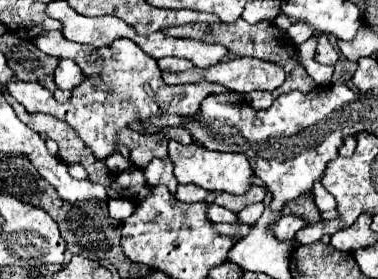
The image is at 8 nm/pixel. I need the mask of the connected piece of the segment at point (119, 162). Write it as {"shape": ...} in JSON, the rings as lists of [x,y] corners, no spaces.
{"shape":[[[113,152],[105,162],[107,162],[107,168],[109,168],[113,174],[123,172],[123,170],[127,170],[127,168],[131,168],[131,166],[133,166],[133,162],[131,162],[129,158],[121,156],[119,152]]]}

